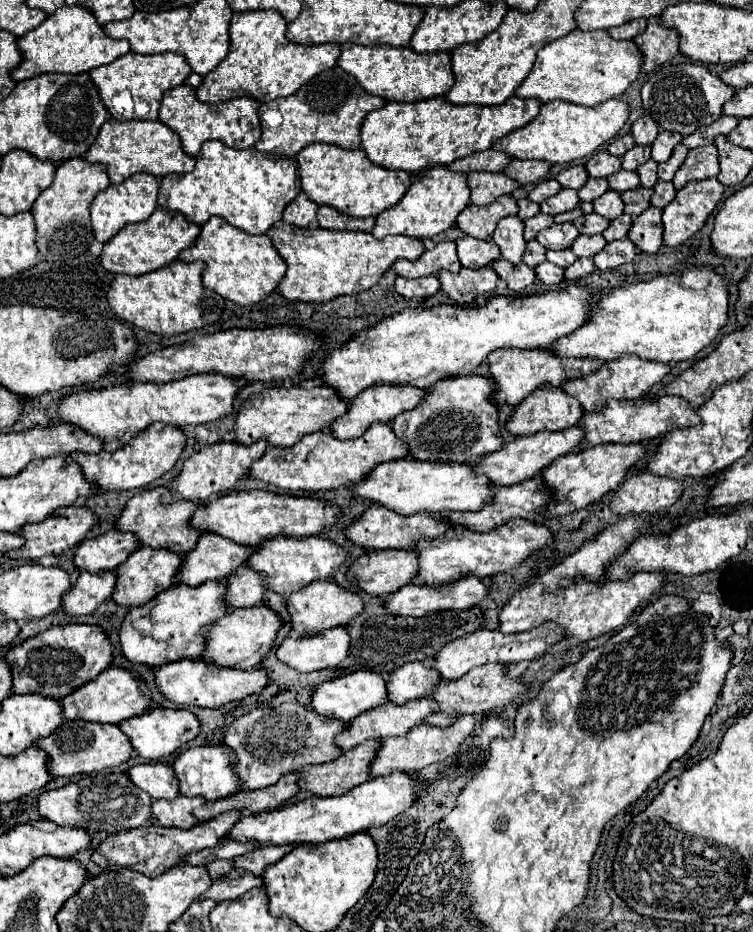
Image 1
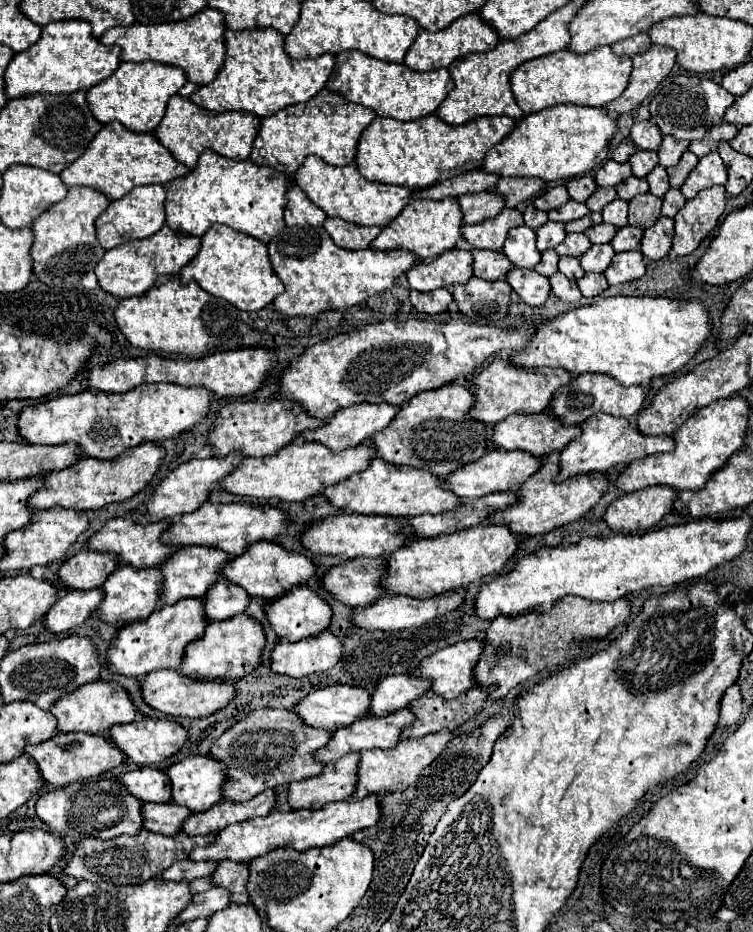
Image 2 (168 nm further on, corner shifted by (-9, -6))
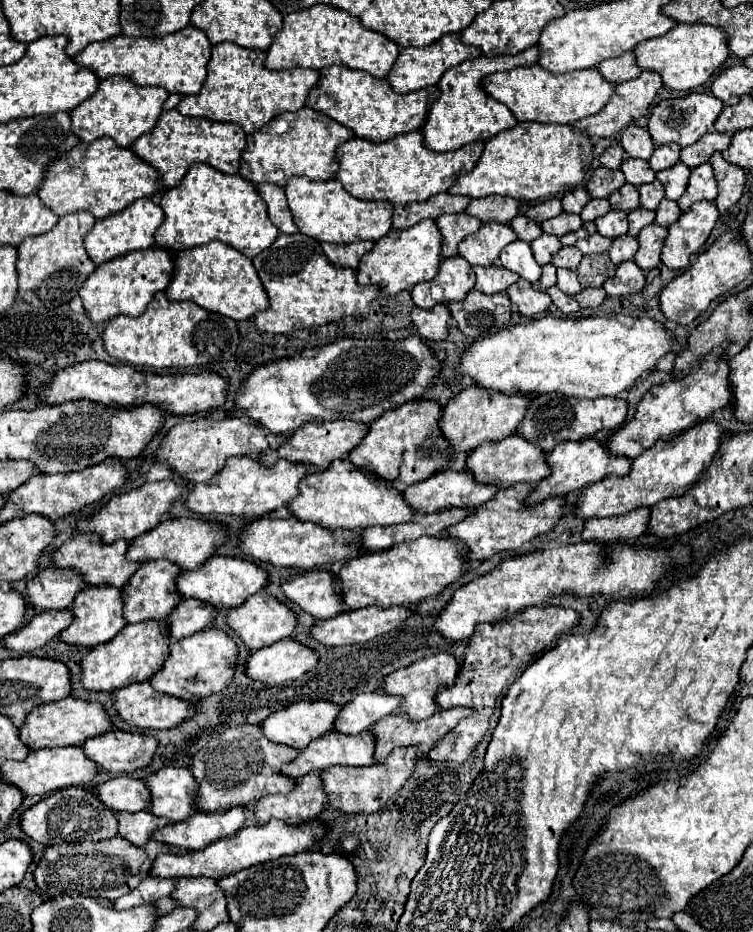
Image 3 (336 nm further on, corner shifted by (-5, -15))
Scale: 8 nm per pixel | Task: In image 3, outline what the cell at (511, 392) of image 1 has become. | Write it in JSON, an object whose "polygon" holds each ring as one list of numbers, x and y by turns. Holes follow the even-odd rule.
{"polygon":[[472,385,472,387,462,389,458,395,454,395,448,401,448,405,442,409,440,431,444,439,448,441,452,453,474,451,486,441,496,443,498,439,512,435,518,429,520,421,524,419,528,403,530,399,522,395,500,395,496,391,488,391,488,389]]}

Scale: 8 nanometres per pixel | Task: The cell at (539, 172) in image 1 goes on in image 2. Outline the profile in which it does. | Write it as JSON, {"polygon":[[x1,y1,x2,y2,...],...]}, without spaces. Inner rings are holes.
{"polygon":[[500,178,496,184,496,192,506,196,506,206,516,206,530,196,538,194,546,186,544,180,540,178]]}

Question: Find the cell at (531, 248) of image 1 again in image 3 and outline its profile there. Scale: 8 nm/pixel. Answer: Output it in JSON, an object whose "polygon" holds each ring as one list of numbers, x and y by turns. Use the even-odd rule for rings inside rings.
{"polygon":[[548,263,542,267,542,277,540,277,538,285,540,285,540,289,548,289,548,287,556,285,556,267,554,265]]}

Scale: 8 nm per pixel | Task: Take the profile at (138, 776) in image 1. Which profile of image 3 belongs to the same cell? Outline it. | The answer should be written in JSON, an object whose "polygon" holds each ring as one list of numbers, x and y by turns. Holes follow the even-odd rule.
{"polygon":[[114,777,92,789,98,799,112,811,144,811,148,807,148,789,140,779]]}

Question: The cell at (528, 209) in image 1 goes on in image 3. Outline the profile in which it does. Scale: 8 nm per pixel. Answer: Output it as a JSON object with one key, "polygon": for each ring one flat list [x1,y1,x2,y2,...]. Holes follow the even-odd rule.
{"polygon":[[524,215,514,217,514,219,510,221,510,225,512,225,512,229,514,229,516,237,518,237,520,241,526,241,526,243,530,243,530,241,534,241,536,237,540,237,540,235,542,235,540,225,538,225,538,223,534,223,532,219,524,217]]}

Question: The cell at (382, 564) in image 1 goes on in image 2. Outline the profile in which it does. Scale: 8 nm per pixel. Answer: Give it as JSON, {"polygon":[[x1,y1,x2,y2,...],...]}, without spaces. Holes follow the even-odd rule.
{"polygon":[[384,558,344,560,330,568,330,572,322,578,322,584,344,604,354,608,370,606,384,596,380,594,380,586,376,586,376,578,380,578,380,564,384,566]]}

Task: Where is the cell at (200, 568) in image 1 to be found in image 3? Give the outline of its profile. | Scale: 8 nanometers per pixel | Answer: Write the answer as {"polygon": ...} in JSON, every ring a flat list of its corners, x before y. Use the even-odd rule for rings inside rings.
{"polygon":[[148,561,138,567,130,581,122,587,124,599,124,619,126,623,140,623,150,619,166,619,168,613,178,605,180,595,176,593,176,577,182,573,180,567,168,561]]}

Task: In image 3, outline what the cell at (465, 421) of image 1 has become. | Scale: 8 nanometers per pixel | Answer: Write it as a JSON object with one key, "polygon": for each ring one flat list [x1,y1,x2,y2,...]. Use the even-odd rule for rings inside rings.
{"polygon":[[428,399,410,401,392,411,386,411,380,415,380,419,370,423,362,443,348,453,348,461,358,469,378,475,398,489,428,479,428,475,444,469,452,457,452,451,448,451,448,443,438,427,440,411,442,407]]}

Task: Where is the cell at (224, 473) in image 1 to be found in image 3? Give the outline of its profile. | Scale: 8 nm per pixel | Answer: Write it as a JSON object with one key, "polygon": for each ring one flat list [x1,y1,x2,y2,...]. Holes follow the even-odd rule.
{"polygon":[[162,479,162,481,156,481,156,483,146,483,146,485,142,485,138,489,132,489,128,493,114,495,106,505,96,509,88,519,76,521,76,531,96,533,96,535,100,535,102,543,114,543,116,539,132,541,134,537,154,529,162,521,162,515,166,515,170,511,172,501,182,497,182,491,184,491,182,481]]}

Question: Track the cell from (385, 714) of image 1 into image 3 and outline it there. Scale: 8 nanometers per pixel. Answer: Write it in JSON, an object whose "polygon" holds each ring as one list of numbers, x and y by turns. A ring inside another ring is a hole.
{"polygon":[[364,731,360,735,340,735,340,733,330,733,322,735,320,739,314,739,312,743,308,743,306,749,302,749,298,753,298,759,286,763,282,767,282,773,290,779,298,779,308,775,310,771,320,771,320,769,328,769,332,765,350,765,350,767,366,767,372,765,374,761,374,735,370,731]]}

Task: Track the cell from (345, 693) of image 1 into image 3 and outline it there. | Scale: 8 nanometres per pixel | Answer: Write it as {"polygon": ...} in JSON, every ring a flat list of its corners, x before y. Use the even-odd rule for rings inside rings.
{"polygon":[[300,701,280,709,260,725,266,739,294,749,304,749,312,739,332,731,340,707,326,701]]}

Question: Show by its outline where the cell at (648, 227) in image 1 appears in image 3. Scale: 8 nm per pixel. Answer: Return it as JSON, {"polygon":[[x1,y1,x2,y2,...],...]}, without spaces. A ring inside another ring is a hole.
{"polygon":[[650,223,648,227,644,227,640,231,640,235,638,235,640,249,636,251,634,261,642,271,654,269,660,263,660,253,662,253,664,239,666,239,666,227,662,227,662,225]]}

